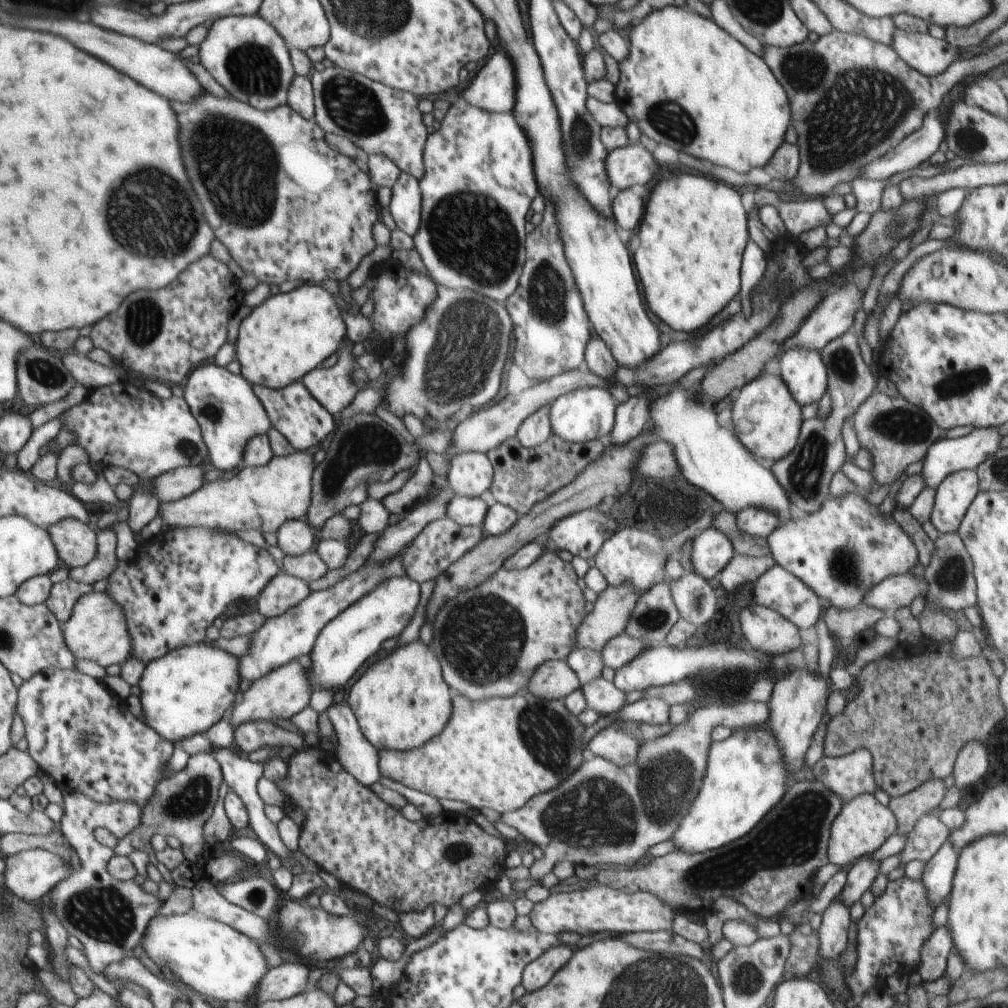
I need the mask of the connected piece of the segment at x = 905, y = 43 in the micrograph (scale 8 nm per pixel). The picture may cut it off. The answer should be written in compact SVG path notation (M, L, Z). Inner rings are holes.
M894 29L890 47L906 64L929 77L944 72L959 58L959 49L946 39L937 39L929 33Z

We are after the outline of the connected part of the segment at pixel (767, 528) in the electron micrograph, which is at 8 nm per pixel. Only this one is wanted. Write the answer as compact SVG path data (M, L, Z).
M748 507L742 509L737 515L737 525L743 534L767 537L781 524L781 518L770 509Z

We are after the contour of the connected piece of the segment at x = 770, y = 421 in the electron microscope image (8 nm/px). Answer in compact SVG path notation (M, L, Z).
M760 375L734 394L732 420L736 436L754 456L774 463L786 457L796 446L803 424L801 410L802 406L790 394L780 375Z

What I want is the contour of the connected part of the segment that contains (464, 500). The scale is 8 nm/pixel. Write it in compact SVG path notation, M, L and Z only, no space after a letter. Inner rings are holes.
M455 494L447 506L447 516L459 525L480 527L483 524L489 505L481 497L465 497Z

